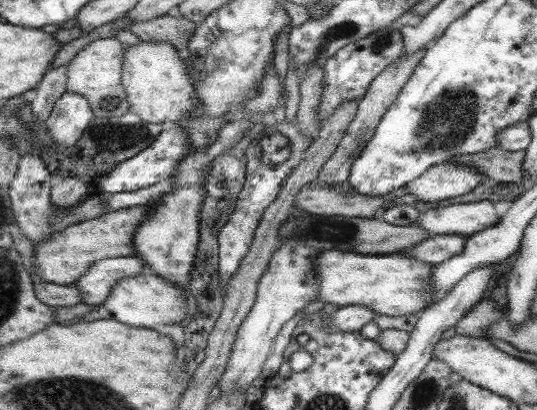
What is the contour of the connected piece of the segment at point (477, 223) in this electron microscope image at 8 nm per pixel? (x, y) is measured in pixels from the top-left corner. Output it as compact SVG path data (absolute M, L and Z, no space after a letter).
M490 201L460 203L418 214L415 228L427 229L429 236L457 234L467 237L497 225L499 221Z

